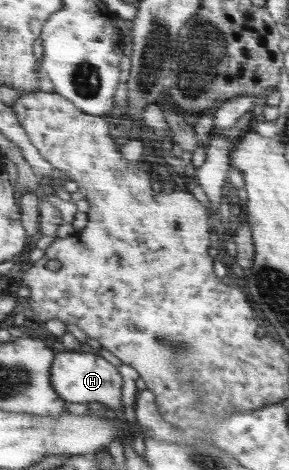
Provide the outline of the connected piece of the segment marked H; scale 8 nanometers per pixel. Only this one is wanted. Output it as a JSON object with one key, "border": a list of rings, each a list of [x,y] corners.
{"border":[[[84,346],[78,350],[58,352],[51,373],[53,387],[66,403],[100,402],[115,411],[113,417],[126,419],[126,407],[122,401],[125,380],[117,367],[96,351]]]}

